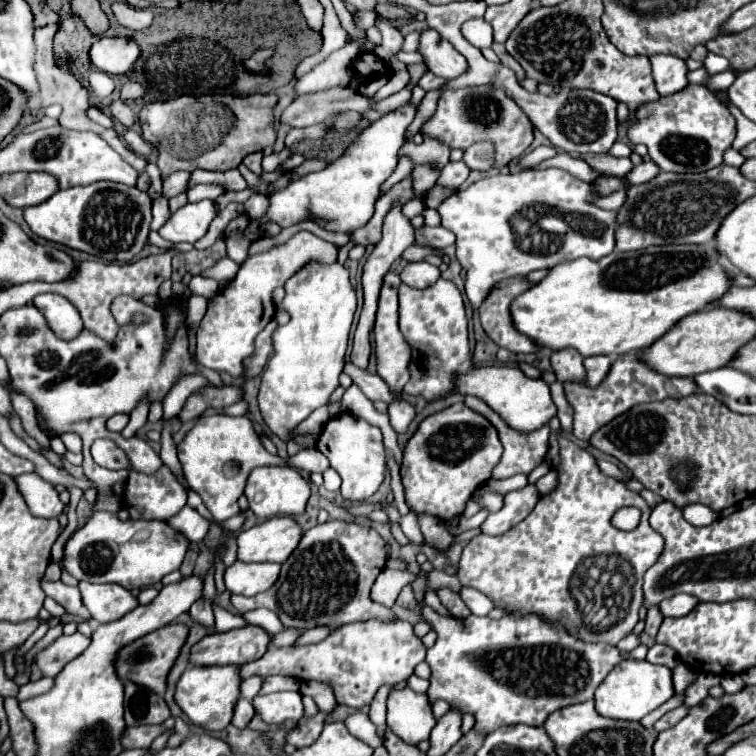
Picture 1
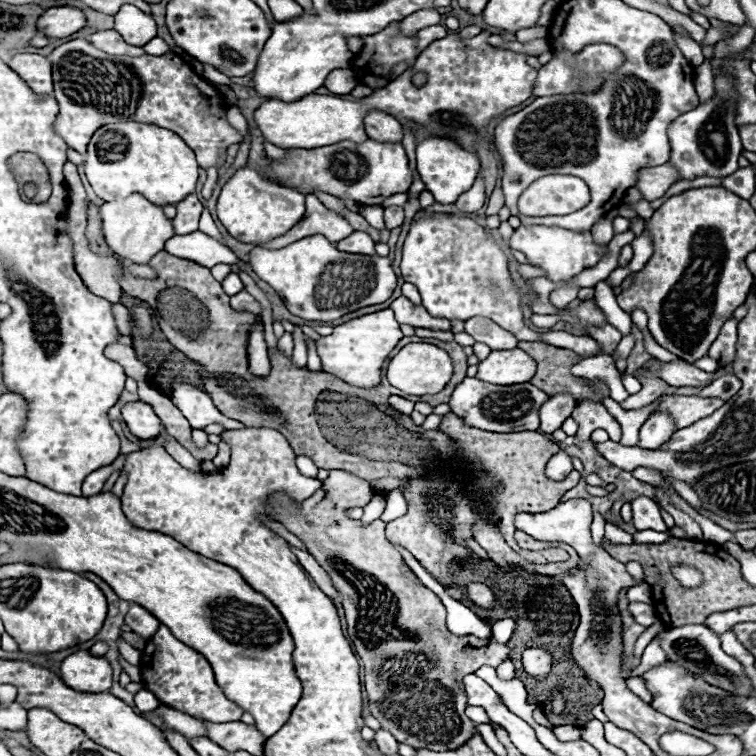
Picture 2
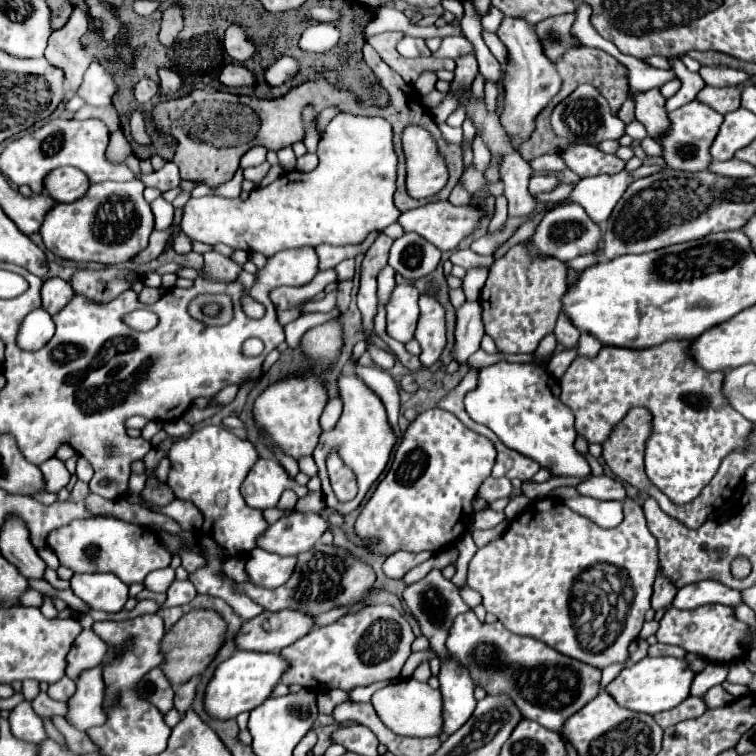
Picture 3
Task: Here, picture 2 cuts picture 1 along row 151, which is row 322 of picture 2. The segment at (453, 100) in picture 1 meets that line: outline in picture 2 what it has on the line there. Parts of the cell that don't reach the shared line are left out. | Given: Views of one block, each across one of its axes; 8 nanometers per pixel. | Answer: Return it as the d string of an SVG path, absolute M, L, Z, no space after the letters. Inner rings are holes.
M436 212L436 214L412 220L410 232L408 232L404 246L402 246L400 272L402 272L402 278L406 282L414 284L420 290L424 308L436 318L466 322L468 318L482 316L482 318L494 320L504 330L516 334L518 340L524 340L524 342L538 340L538 334L532 328L528 328L528 324L524 320L524 296L526 294L512 280L506 252L496 242L496 238L482 224L478 224L472 218Z

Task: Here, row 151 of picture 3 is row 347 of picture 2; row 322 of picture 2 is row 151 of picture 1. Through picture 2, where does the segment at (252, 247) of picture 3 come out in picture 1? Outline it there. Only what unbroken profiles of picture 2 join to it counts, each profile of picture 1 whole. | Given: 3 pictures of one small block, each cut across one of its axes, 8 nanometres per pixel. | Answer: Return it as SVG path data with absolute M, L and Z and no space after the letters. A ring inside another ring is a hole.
M416 84L412 88L412 100L406 106L384 114L380 120L364 128L356 140L350 142L346 152L328 164L328 168L322 172L306 174L290 182L286 188L270 194L268 210L262 218L256 220L256 224L262 226L266 222L276 222L280 228L288 228L306 220L314 220L318 226L330 232L354 232L366 226L374 214L374 202L380 198L382 184L396 170L398 150L404 144L404 130L414 120L416 108L425 94Z

